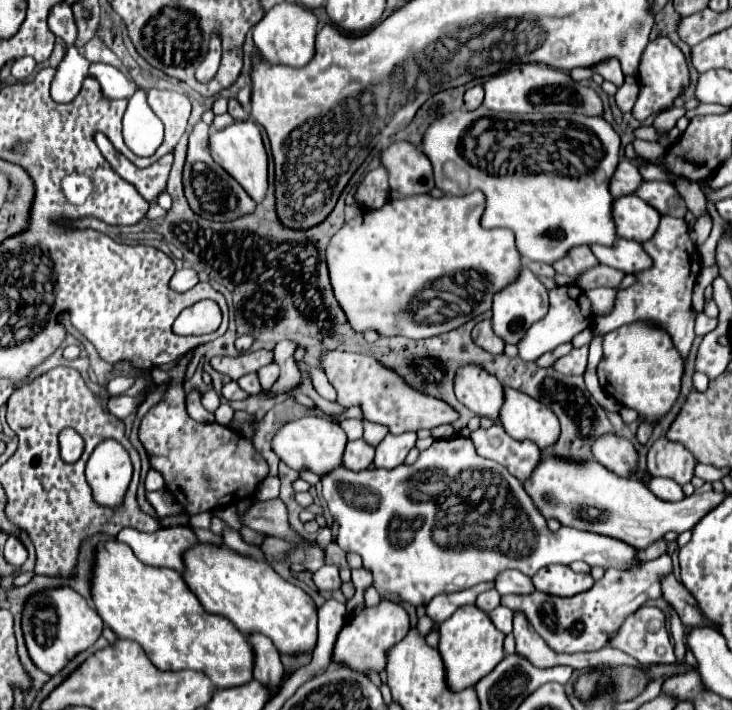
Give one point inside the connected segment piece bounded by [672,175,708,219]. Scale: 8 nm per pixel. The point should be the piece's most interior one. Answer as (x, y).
(694, 198)

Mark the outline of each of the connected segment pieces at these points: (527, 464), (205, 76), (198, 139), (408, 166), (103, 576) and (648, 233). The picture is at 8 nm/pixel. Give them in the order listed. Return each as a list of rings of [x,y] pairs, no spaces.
[[[494,423],[490,429],[472,431],[470,439],[482,457],[498,461],[522,483],[532,477],[532,471],[538,467],[542,457],[536,443],[512,439],[500,423]]]
[[[212,35],[212,43],[210,43],[210,51],[206,55],[206,59],[200,63],[200,67],[196,69],[196,77],[200,79],[200,82],[208,82],[217,73],[218,59],[220,59],[220,39],[218,35]]]
[[[200,121],[190,133],[188,157],[186,157],[186,167],[184,167],[184,191],[186,191],[192,211],[210,221],[232,221],[232,219],[238,219],[240,215],[252,213],[256,209],[256,203],[240,187],[240,183],[234,181],[232,175],[228,175],[212,159],[212,155],[208,151],[208,135],[210,135],[210,129],[204,121]]]
[[[392,141],[382,149],[380,165],[388,171],[390,189],[400,195],[424,195],[434,187],[430,159],[410,141]]]
[[[112,539],[98,547],[92,599],[98,615],[116,637],[140,643],[158,669],[200,671],[216,689],[246,685],[254,679],[254,649],[248,637],[228,619],[206,613],[180,573],[144,565],[126,543]]]
[[[636,195],[614,201],[616,231],[624,239],[646,243],[660,225],[660,213]]]

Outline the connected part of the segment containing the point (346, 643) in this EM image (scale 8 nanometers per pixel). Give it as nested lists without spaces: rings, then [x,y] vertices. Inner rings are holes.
[[[380,603],[378,607],[364,609],[344,625],[334,647],[334,661],[342,661],[358,671],[382,671],[386,667],[386,651],[410,631],[410,615],[404,607],[394,603]]]

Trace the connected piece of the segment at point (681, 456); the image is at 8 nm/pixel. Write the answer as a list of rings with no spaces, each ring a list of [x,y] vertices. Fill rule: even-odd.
[[[660,437],[648,451],[648,469],[654,477],[670,477],[678,485],[688,483],[694,477],[694,457],[680,443],[672,443]]]

